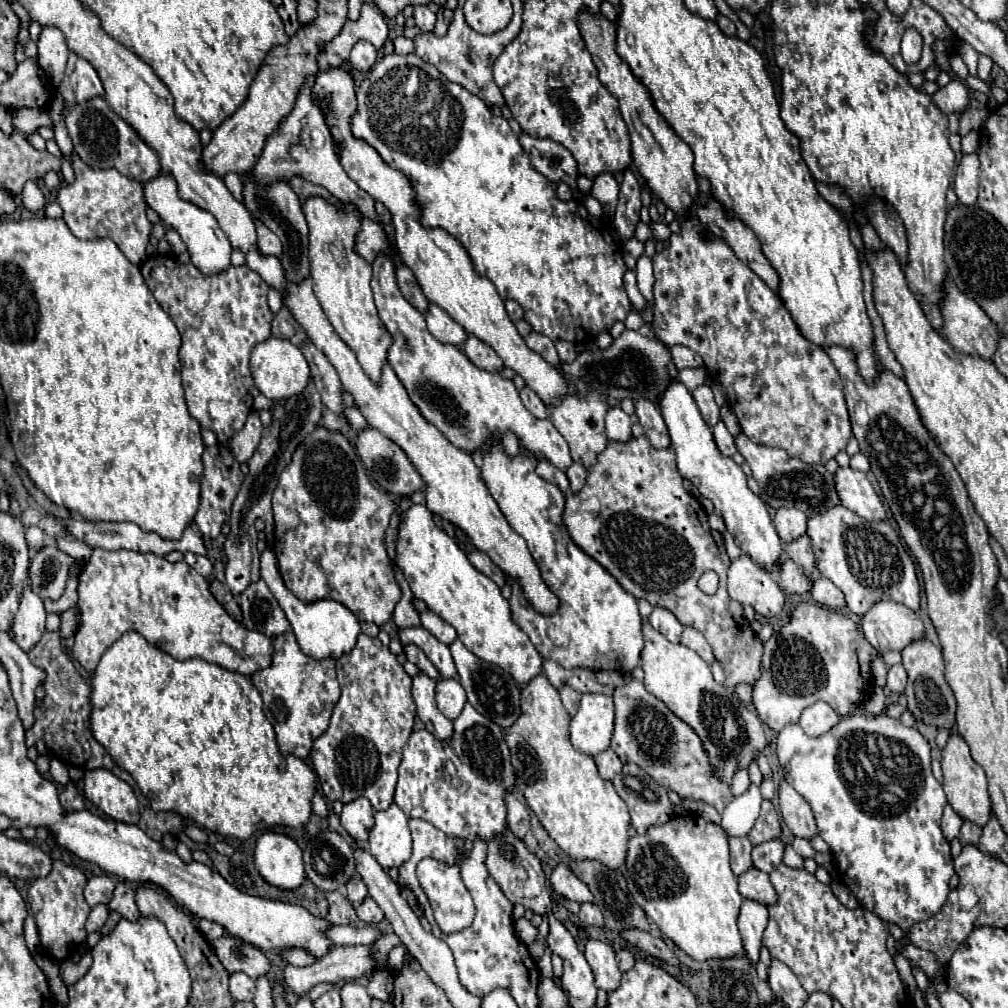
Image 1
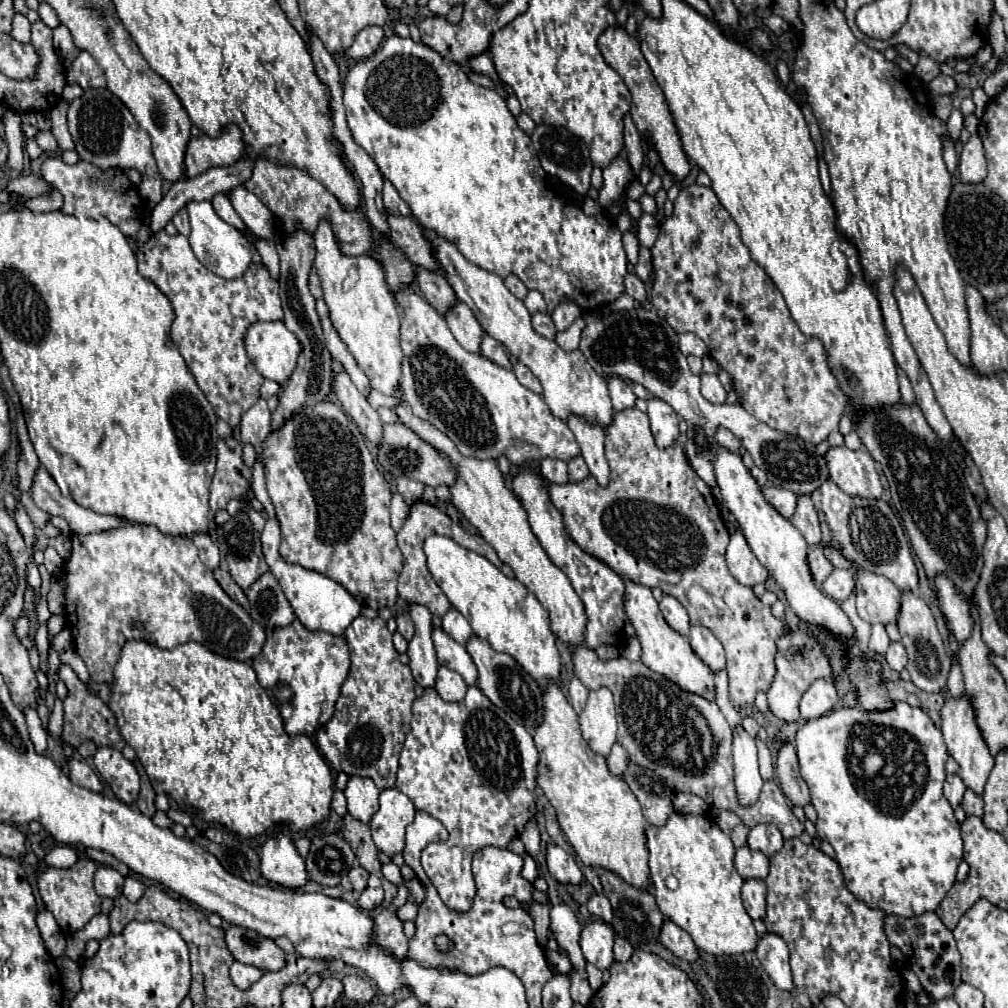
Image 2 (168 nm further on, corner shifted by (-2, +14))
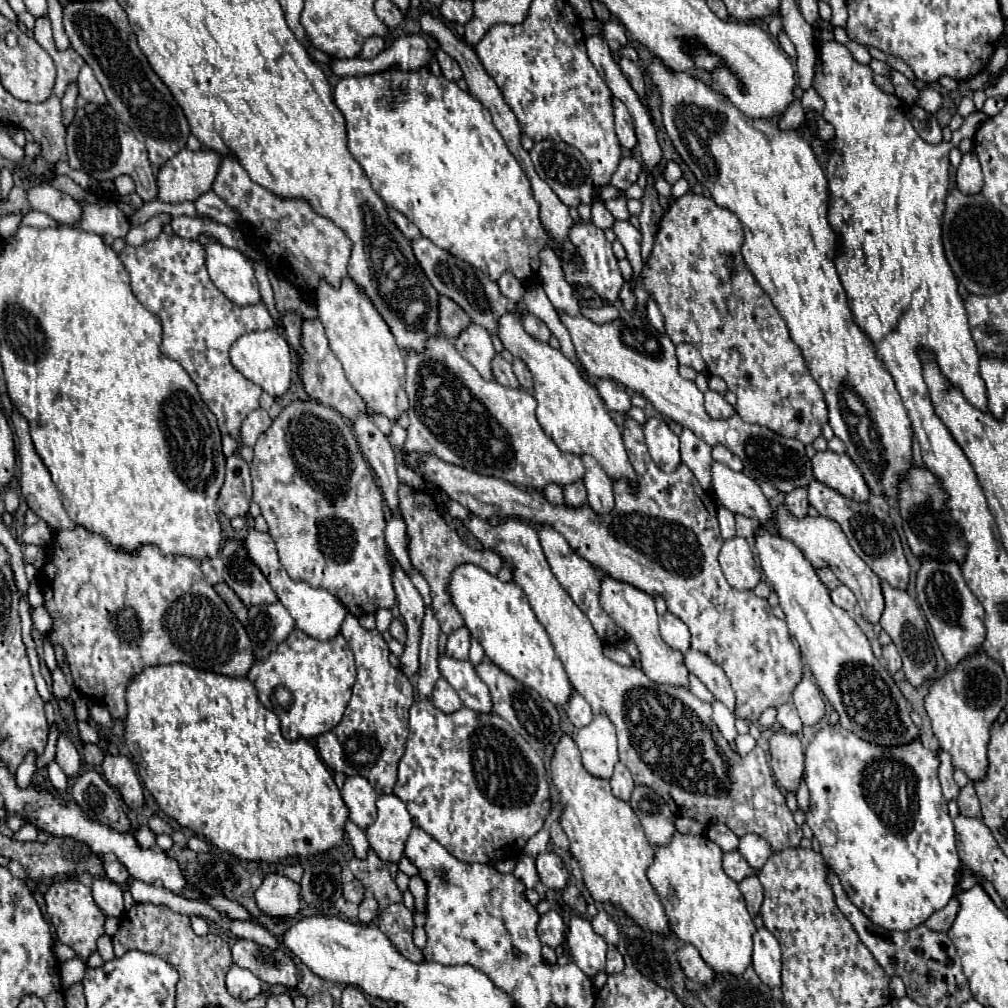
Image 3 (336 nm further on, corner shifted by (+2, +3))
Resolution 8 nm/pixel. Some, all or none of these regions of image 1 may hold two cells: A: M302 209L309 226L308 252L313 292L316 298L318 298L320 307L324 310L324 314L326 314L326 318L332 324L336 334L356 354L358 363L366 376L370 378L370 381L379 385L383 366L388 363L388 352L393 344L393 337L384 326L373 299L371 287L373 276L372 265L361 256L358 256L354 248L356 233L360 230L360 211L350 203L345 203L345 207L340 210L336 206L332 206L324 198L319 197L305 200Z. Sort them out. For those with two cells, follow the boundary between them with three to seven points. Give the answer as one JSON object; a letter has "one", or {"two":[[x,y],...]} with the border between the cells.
{"A":"one"}

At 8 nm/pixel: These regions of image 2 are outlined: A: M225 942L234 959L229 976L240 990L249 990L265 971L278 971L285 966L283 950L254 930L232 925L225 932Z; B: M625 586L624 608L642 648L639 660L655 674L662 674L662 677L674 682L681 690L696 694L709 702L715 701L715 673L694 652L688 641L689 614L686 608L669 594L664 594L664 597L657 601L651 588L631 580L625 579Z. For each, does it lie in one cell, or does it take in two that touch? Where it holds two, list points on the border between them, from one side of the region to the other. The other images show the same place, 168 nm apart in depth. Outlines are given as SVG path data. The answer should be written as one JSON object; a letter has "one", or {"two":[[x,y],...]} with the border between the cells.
{"A":{"two":[[234,960],[237,959],[243,963],[250,963],[264,971]]},"B":{"two":[[659,601],[658,609],[663,619],[672,628],[686,636]]}}

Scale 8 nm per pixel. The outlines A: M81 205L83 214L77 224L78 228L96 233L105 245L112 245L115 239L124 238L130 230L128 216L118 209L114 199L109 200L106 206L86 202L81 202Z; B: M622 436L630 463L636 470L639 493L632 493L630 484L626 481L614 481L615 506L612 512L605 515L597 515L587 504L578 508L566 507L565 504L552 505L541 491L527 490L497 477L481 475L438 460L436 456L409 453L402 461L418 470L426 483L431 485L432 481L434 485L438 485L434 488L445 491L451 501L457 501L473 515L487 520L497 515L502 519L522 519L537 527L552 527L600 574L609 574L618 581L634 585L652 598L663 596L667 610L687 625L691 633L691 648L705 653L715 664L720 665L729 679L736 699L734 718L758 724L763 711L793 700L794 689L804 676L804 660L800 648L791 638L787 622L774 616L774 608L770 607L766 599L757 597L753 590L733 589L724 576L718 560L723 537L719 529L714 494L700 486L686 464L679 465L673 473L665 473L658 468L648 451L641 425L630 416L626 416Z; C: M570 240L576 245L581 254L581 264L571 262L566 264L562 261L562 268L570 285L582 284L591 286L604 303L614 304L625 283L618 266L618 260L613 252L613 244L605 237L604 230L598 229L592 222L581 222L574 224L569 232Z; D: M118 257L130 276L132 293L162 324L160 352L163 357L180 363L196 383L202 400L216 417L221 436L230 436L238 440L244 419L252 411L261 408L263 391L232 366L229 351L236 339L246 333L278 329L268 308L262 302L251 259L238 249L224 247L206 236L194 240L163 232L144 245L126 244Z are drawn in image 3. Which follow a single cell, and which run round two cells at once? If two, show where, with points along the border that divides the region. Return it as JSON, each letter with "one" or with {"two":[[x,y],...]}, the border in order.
{"A":"one","B":"one","C":"one","D":{"two":[[197,240],[204,247],[208,276],[218,289],[240,306],[262,302]]}}

